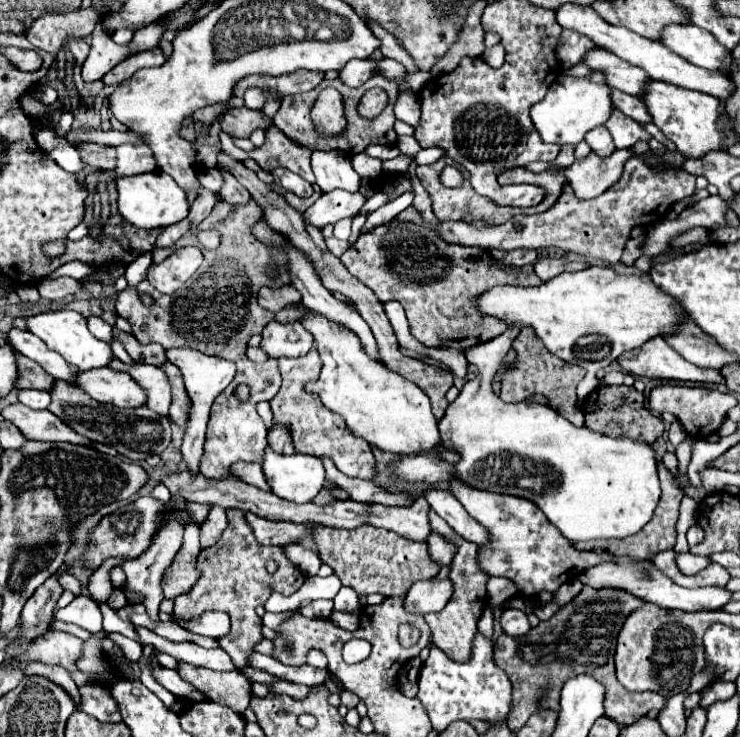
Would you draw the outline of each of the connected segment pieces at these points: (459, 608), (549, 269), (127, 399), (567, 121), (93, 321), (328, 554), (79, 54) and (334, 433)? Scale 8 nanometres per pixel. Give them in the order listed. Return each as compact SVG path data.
M430 510L428 514L430 518L430 528L434 532L444 534L450 542L454 542L458 546L458 552L452 560L452 572L450 572L450 580L454 582L454 594L450 598L450 602L444 606L444 610L440 612L432 612L426 614L426 622L432 628L432 642L436 648L440 648L442 652L448 654L448 658L458 660L458 662L466 662L470 658L470 648L472 648L472 638L476 634L476 624L478 618L484 610L484 606L488 606L488 598L486 598L486 580L488 576L478 568L478 546L474 546L472 542L460 538L458 534L454 534L454 530L450 530L450 526L438 516L434 514L434 510Z
M538 258L536 262L536 276L542 278L544 282L562 274L562 272L578 272L590 266L588 262L578 262L578 260L566 260L566 258Z
M98 368L78 374L78 388L90 394L96 402L112 404L116 408L146 406L146 390L126 372L112 368Z
M592 72L584 78L574 76L560 76L550 86L546 98L532 106L530 116L540 132L540 138L550 144L578 144L584 140L586 132L594 126L602 126L614 110L612 98L610 98L610 86L606 84L606 78L602 72Z
M90 316L90 318L88 318L88 330L90 330L98 340L112 342L112 326L106 324L102 318Z
M358 526L354 530L336 528L312 528L312 538L318 546L318 556L324 564L334 568L342 586L350 586L356 594L406 594L416 580L428 580L438 574L440 566L430 558L426 542L408 540L392 530L382 530L374 526Z
M72 38L72 40L68 40L68 48L70 48L70 52L74 54L76 64L82 66L82 62L86 60L86 56L88 56L88 52L90 52L90 44L88 44L86 40L82 40L82 38Z
M314 348L302 358L294 358L294 360L282 358L280 360L282 388L270 400L274 422L288 424L292 428L292 440L294 440L296 452L312 454L312 456L328 456L334 460L336 468L340 472L344 472L346 476L372 480L376 474L376 458L372 454L370 444L366 440L350 434L350 430L346 430L346 424L342 422L342 418L338 418L338 414L334 414L322 406L322 400L318 398L318 394L308 394L304 390L306 382L318 380L320 370L322 370L322 360L318 358L318 352Z

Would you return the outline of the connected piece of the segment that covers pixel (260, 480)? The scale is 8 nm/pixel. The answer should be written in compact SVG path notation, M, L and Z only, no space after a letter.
M238 462L238 466L232 466L230 468L232 474L236 474L240 480L244 480L246 484L252 484L256 488L268 488L266 484L266 478L262 474L262 468L260 464L246 464L246 462Z

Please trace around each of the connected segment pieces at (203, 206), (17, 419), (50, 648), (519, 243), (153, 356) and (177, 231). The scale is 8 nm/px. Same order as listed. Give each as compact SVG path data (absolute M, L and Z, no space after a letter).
M198 190L196 198L192 202L192 208L190 208L190 216L188 216L192 220L192 228L196 228L198 222L202 222L210 214L210 210L214 208L216 202L218 200L216 200L214 192L210 192L210 190Z
M12 404L4 408L4 418L12 422L28 440L40 442L70 442L88 446L90 442L82 438L78 432L70 430L58 416L48 410L32 410L24 404Z
M48 632L46 636L30 644L28 654L46 664L62 664L72 672L72 678L78 682L78 686L82 686L82 684L90 684L92 678L76 668L80 650L82 650L80 638L64 632Z
M666 152L664 162L670 162L670 168L664 170L664 172L656 172L644 162L644 156L634 156L624 164L622 178L610 190L606 190L606 194L602 194L600 198L578 200L574 196L574 192L570 188L566 188L564 194L558 198L558 202L544 214L536 214L536 216L522 216L520 214L520 216L514 216L512 220L508 220L506 224L494 226L494 228L480 228L480 230L466 224L466 222L440 222L436 232L446 242L454 242L454 244L462 244L462 246L484 246L484 248L492 246L492 248L500 248L500 250L562 248L566 252L574 252L574 254L580 254L580 256L586 256L586 258L600 258L600 260L606 260L610 264L616 264L616 262L620 262L624 244L630 238L630 232L632 232L634 226L650 226L652 222L658 222L660 218L664 218L664 214L668 212L668 208L674 202L678 202L682 198L688 198L696 192L696 184L694 184L696 176L678 168L684 160L686 158L678 152Z
M114 328L114 338L122 340L126 352L132 356L134 362L152 364L152 366L162 366L166 362L164 348L158 344L140 344L134 336L128 336L126 332L120 332L118 328Z
M186 218L172 226L167 226L161 230L161 233L157 237L157 247L169 247L172 246L180 237L183 236L190 227L190 221Z

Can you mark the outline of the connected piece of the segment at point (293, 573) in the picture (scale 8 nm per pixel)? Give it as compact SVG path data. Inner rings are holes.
M226 510L228 512L228 528L224 530L222 538L216 546L210 546L206 550L200 550L198 554L198 570L200 580L198 584L184 596L178 596L174 600L174 614L184 618L194 618L206 610L220 610L230 614L232 628L230 632L220 638L222 648L230 654L234 666L238 670L246 668L246 658L252 652L254 644L262 640L262 622L256 614L256 606L264 604L272 592L280 592L284 596L294 594L306 576L300 572L298 566L294 566L282 552L280 546L262 546L256 542L250 526L244 520L242 510ZM272 558L278 562L278 572L268 574L266 560Z

